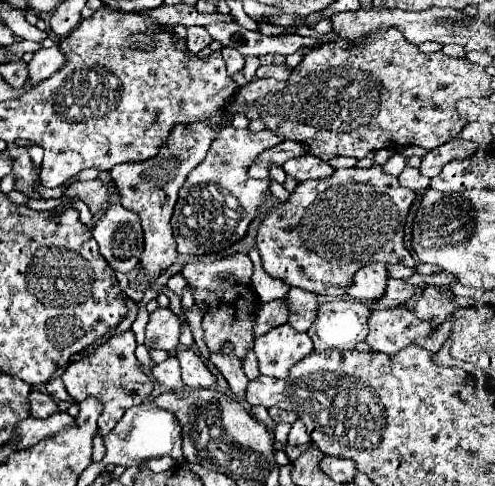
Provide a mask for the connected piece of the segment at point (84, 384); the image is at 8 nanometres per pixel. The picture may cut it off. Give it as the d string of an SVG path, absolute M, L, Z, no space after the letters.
M126 331L122 335L112 337L104 345L100 345L88 357L70 363L68 369L62 373L62 381L66 385L66 391L74 397L74 401L80 403L82 399L94 395L104 403L104 411L98 419L98 433L100 435L106 435L122 419L122 415L128 407L142 403L152 391L152 381L150 381L150 377L146 377L142 373L136 357L134 357L134 349L136 349L134 333Z

